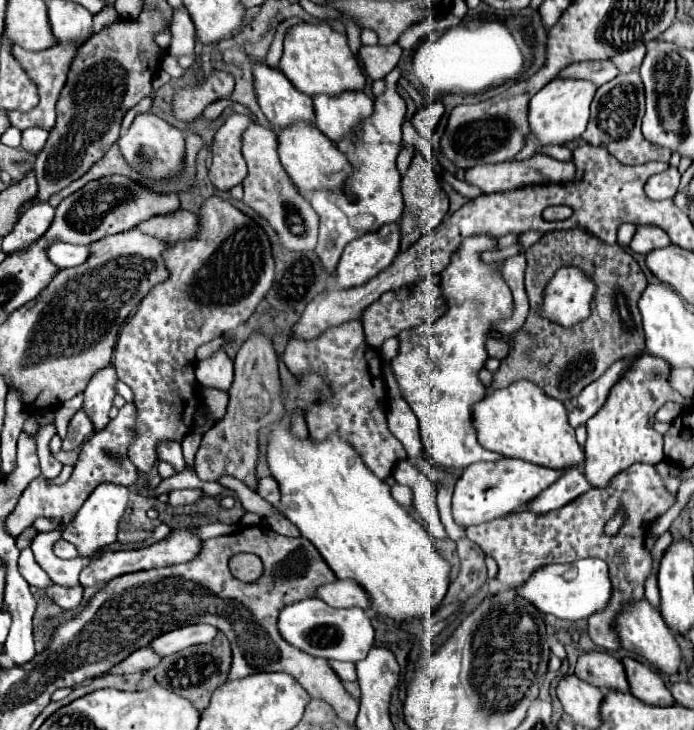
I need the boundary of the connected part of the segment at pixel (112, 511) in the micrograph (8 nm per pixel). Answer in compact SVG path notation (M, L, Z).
M102 483L94 489L94 493L86 499L82 509L78 511L76 519L62 531L62 539L72 543L78 551L78 557L92 557L98 549L110 545L116 541L116 531L118 531L118 521L122 519L126 505L128 505L130 491L128 487L122 485L112 485L112 483Z

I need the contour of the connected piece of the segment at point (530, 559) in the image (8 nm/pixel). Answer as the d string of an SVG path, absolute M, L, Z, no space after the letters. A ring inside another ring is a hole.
M636 463L612 477L606 487L594 487L560 509L540 515L528 509L514 511L504 517L496 517L494 521L466 527L466 537L480 545L486 555L494 557L498 563L498 579L508 587L520 585L534 569L550 563L570 563L586 557L604 559L610 567L612 579L610 609L588 617L588 635L598 647L616 651L620 645L612 631L612 621L626 599L644 597L644 581L652 569L650 551L644 547L646 531L650 523L656 517L662 517L674 503L676 495L664 487L664 481L654 465ZM620 509L624 511L624 525L614 537L608 537L604 533L606 521L612 519Z

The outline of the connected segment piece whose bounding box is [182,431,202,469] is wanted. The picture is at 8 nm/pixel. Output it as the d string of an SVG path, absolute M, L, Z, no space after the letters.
M192 431L184 441L182 441L182 449L184 449L184 459L186 459L186 465L190 469L194 469L194 457L196 457L196 451L200 447L200 439L202 435L198 431Z

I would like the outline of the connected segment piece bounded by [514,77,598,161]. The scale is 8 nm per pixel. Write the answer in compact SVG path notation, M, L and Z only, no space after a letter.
M554 79L546 87L542 87L530 101L530 111L528 111L528 121L532 127L532 135L528 137L526 147L514 157L516 161L524 161L536 153L538 147L542 145L558 145L558 143L568 143L578 139L588 125L588 115L590 115L590 103L596 93L596 85L586 79Z

